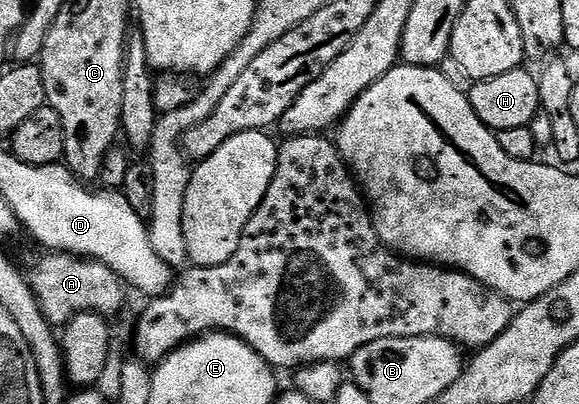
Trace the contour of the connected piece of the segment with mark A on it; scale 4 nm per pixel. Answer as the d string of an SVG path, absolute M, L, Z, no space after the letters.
M50 251L43 255L31 270L28 269L27 277L43 313L54 327L66 327L78 312L93 312L114 318L124 311L127 290L123 280L111 267L98 260L68 252Z

